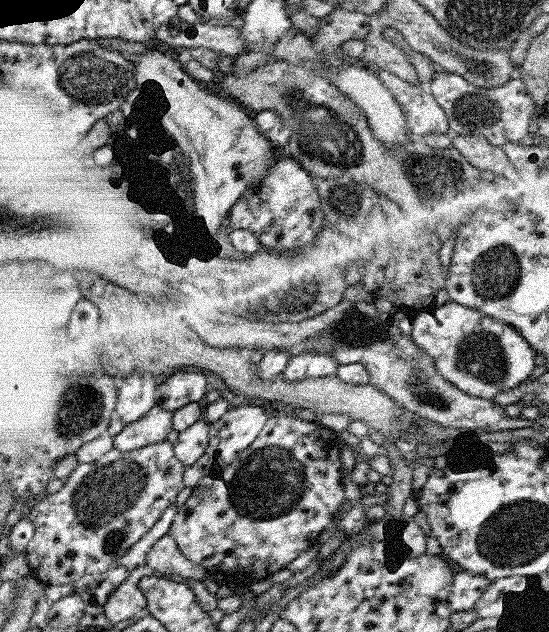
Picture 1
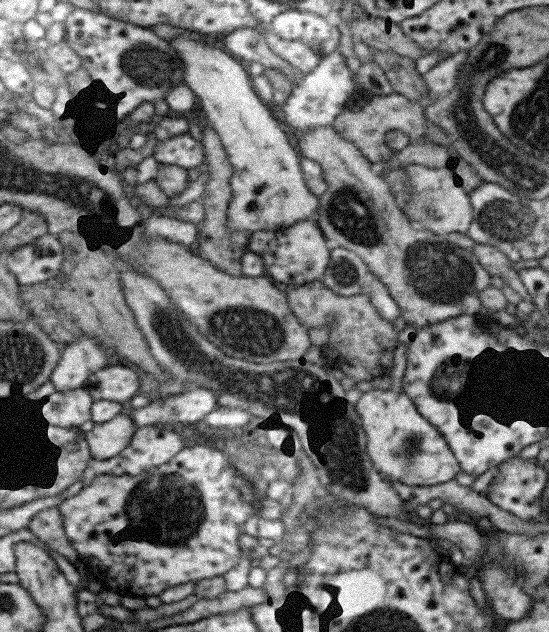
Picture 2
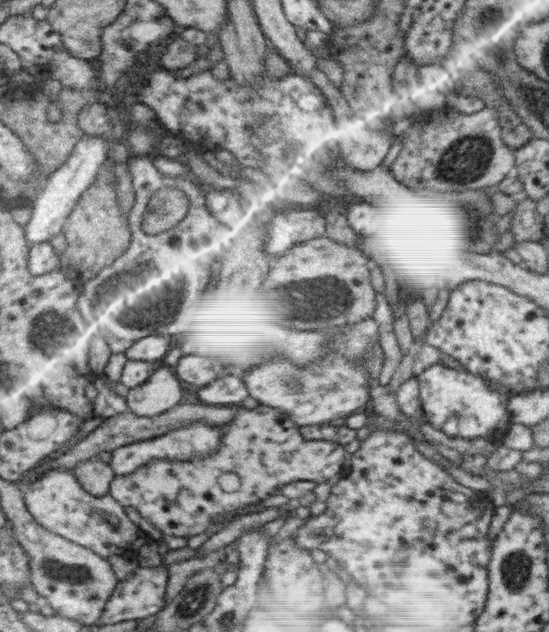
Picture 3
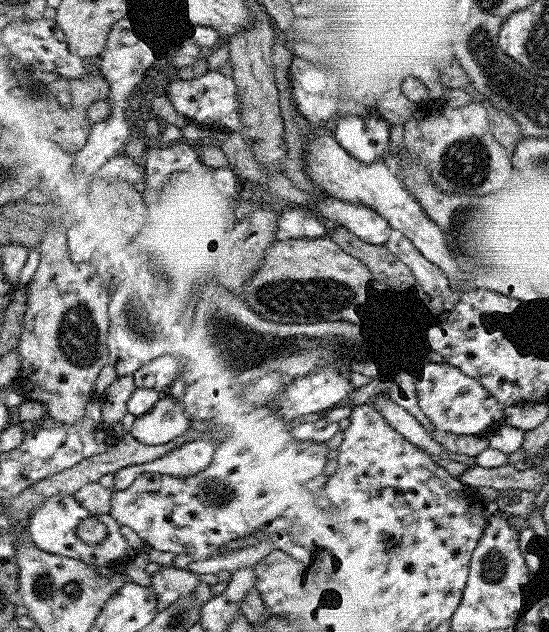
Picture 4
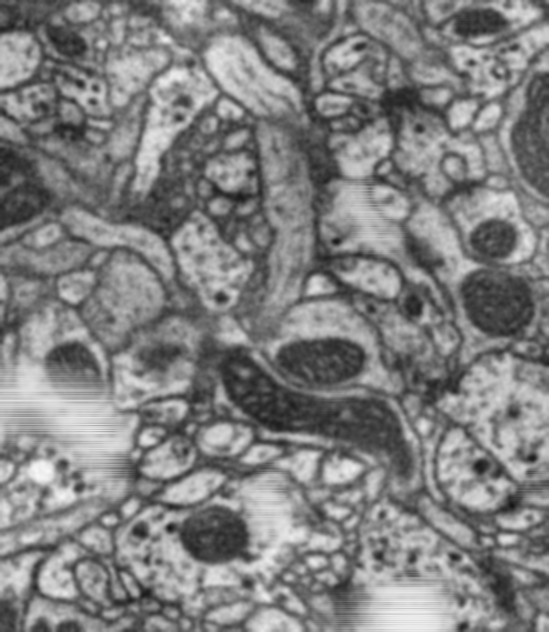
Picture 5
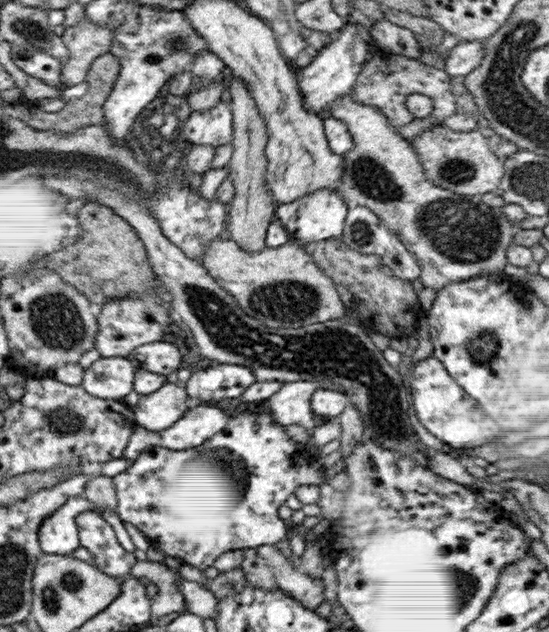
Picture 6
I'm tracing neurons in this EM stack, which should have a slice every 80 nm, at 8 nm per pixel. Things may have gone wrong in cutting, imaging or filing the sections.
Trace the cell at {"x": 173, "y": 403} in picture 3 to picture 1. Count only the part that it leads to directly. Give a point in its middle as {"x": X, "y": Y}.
{"x": 194, "y": 441}

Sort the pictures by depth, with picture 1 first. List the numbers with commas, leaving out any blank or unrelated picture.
1, 2, 6, 5, 4, 3

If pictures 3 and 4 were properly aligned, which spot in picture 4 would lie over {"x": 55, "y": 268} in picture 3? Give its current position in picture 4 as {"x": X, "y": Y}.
{"x": 90, "y": 258}

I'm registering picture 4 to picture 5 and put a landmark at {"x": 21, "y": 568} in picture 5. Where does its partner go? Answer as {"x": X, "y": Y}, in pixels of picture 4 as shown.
{"x": 17, "y": 530}

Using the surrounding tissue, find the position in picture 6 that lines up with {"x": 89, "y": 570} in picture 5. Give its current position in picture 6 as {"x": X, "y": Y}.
{"x": 92, "y": 519}

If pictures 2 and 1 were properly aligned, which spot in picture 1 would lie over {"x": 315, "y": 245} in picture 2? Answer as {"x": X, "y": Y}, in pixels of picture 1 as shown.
{"x": 305, "y": 189}

